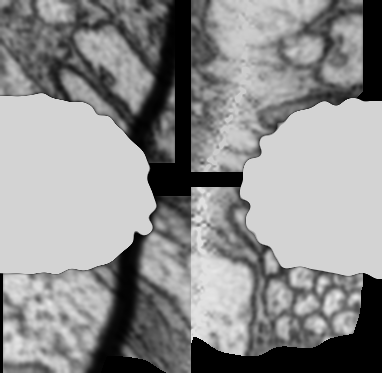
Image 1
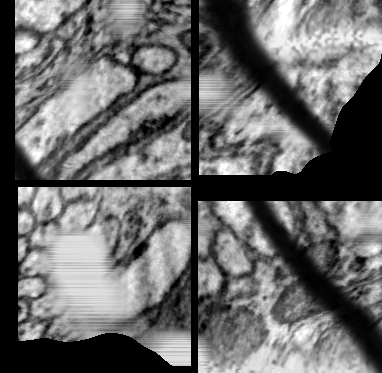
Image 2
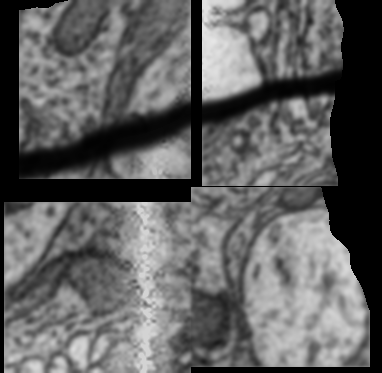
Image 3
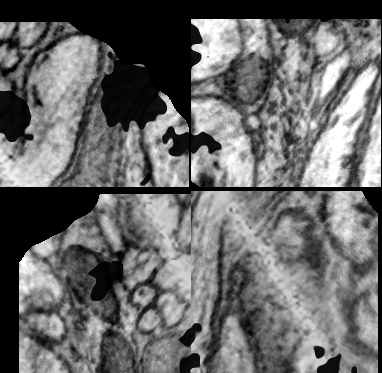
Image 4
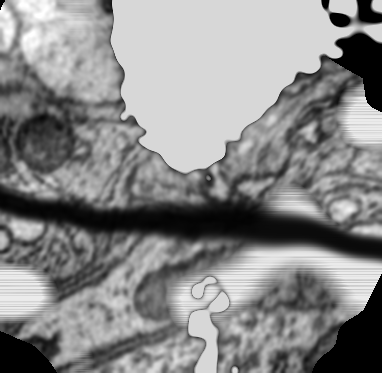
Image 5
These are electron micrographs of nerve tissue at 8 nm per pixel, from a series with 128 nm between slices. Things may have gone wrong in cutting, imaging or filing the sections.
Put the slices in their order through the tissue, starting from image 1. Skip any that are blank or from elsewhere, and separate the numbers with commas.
1, 4, 2, 5, 3

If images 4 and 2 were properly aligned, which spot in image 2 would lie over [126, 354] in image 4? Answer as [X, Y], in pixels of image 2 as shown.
[314, 315]

